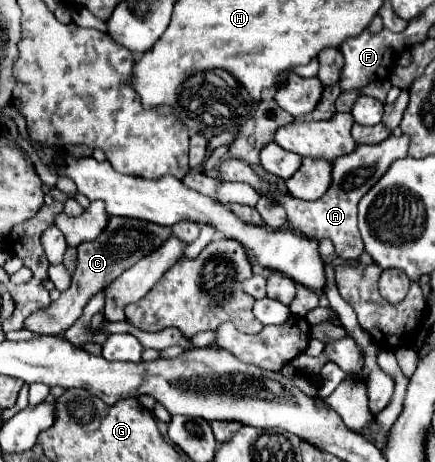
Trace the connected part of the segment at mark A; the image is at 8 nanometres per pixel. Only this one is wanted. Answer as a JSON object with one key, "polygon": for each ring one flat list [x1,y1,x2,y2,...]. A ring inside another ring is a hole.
{"polygon":[[403,133,399,137,391,135,377,145,359,145,355,153,349,153,347,157,339,157,339,161,335,161,335,165,333,165,331,189,319,201,299,201,297,197,279,193,275,185,265,183,259,175,255,175,255,171,247,163,243,163,239,159,223,161,221,169,219,169,219,179,207,177,205,173,199,173,199,171,191,171,183,179,183,183,187,187,203,193,203,195,209,195,209,197,215,197,215,191,217,191,221,181,241,181,241,183,249,183,255,189,263,189,285,207,287,217,289,217,289,225,293,231,297,231,305,237,331,239,337,257,341,257,345,261,353,261,353,259,359,259,359,255,363,253,363,243,361,243,359,229,357,229,357,203,387,173,387,169,391,167,393,161,407,157,407,147,409,147,409,135]]}

